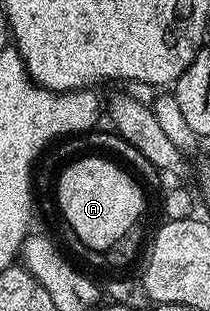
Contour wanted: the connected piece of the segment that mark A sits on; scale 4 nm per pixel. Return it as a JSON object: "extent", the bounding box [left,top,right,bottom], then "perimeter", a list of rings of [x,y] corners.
{"extent":[54,156,144,254],"perimeter":[[[80,156],[65,163],[59,169],[55,177],[54,195],[59,215],[62,220],[64,216],[69,230],[90,251],[104,254],[110,246],[114,246],[114,242],[118,242],[118,238],[122,238],[122,234],[126,234],[126,230],[137,227],[141,223],[139,220],[144,212],[144,192],[140,187],[142,184],[137,177],[109,160],[107,156]]]}

